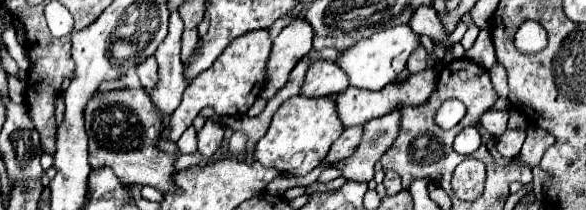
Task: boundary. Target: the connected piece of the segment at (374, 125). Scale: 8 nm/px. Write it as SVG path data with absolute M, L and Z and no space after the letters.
M393 108L381 118L373 118L363 124L363 138L353 152L353 156L335 164L341 170L341 176L351 182L369 182L373 178L373 166L393 146L401 128L401 112Z

